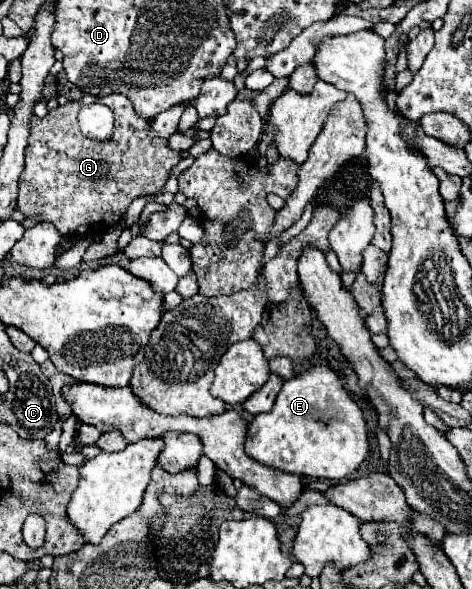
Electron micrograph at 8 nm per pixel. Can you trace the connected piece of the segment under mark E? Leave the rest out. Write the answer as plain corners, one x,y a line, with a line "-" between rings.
315,366
287,380
271,412
257,414
247,426
245,452
263,466
297,476
345,480
365,460
369,450
361,408
351,400
339,376
329,366

